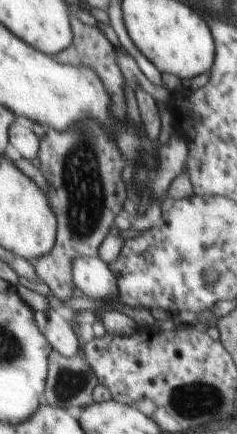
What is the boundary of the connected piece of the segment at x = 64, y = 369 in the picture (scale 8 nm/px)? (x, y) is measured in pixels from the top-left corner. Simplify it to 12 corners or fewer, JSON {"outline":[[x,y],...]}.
{"outline":[[47,355],[42,403],[83,407],[99,381],[82,355]]}

